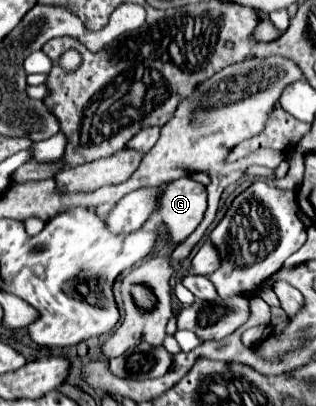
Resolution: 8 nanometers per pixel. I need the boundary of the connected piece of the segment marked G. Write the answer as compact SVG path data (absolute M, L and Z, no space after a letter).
M180 177L164 183L158 199L158 215L176 247L200 225L206 211L206 187L190 177Z

